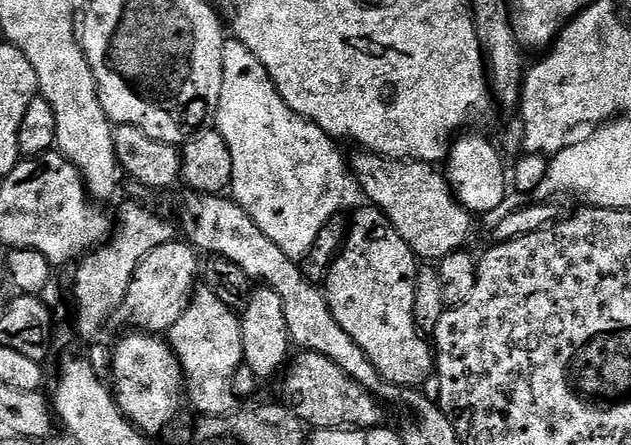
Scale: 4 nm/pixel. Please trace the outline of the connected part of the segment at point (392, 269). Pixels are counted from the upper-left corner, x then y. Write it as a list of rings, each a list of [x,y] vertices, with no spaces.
[[[365,207],[354,217],[349,217],[346,241],[342,243],[341,252],[324,276],[324,295],[336,322],[340,322],[344,330],[348,330],[352,342],[360,346],[372,366],[380,370],[388,383],[399,384],[402,388],[418,388],[429,376],[431,379],[436,368],[436,357],[431,345],[422,341],[425,340],[423,333],[418,331],[414,321],[414,295],[420,261],[408,246],[408,242],[404,242],[404,238],[396,234],[392,222],[388,222],[388,218],[379,208]]]

